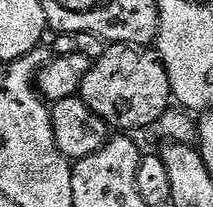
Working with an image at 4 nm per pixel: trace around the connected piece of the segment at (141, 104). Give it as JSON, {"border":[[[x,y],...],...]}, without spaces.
{"border":[[[117,43],[107,44],[103,55],[92,62],[88,75],[84,75],[80,96],[82,101],[88,103],[88,107],[92,107],[92,111],[96,111],[96,115],[100,115],[100,119],[104,119],[104,123],[114,131],[149,130],[172,105],[168,71],[162,66],[157,52],[150,47]]]}

